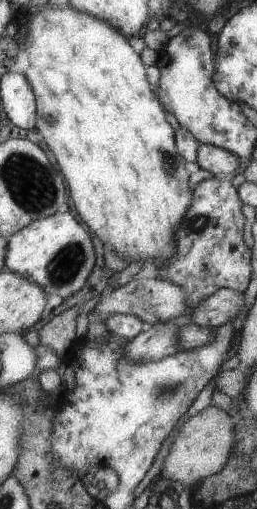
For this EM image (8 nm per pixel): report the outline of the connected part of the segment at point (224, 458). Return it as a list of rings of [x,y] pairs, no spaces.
[[[208,406],[184,421],[159,474],[163,475],[163,479],[179,481],[184,487],[193,487],[201,479],[221,471],[231,457],[233,447],[233,423],[229,415],[217,407]]]

